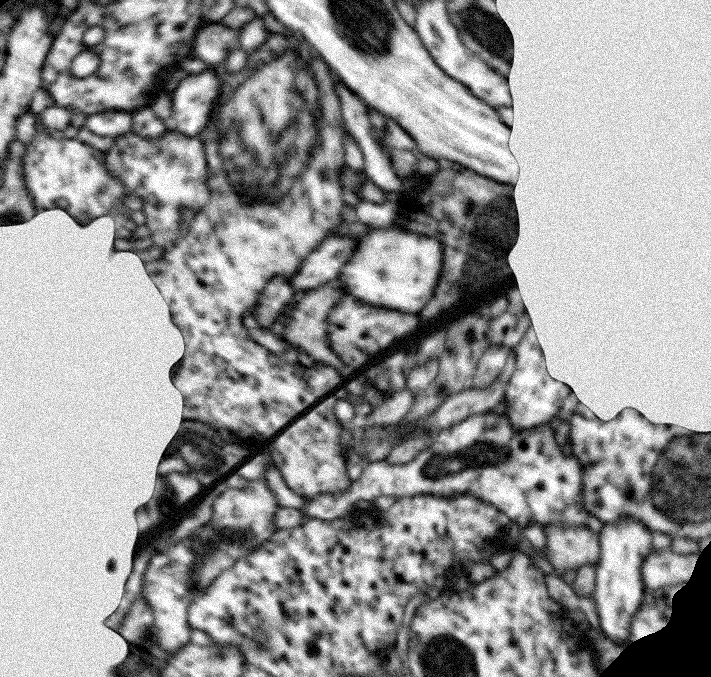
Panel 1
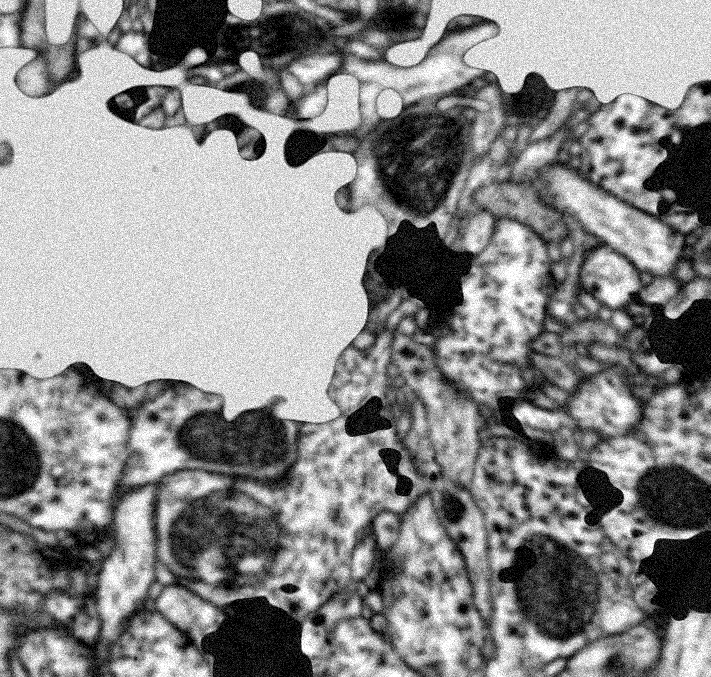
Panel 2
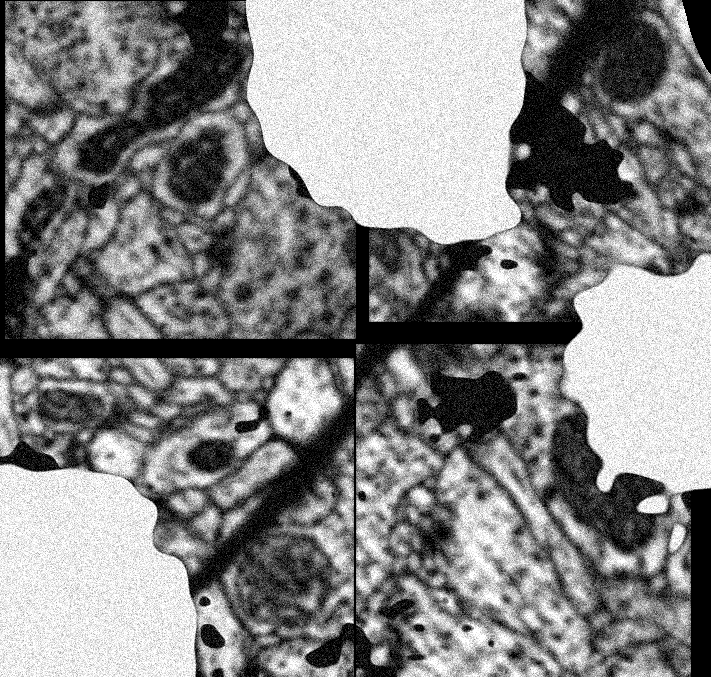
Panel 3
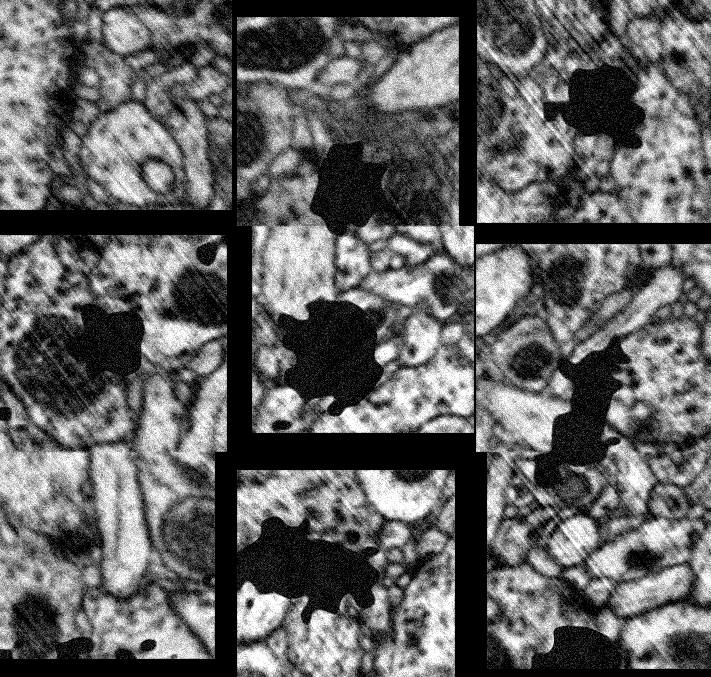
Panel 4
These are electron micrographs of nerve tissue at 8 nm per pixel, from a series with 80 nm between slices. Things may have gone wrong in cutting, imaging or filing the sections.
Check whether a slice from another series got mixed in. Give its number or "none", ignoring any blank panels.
none

